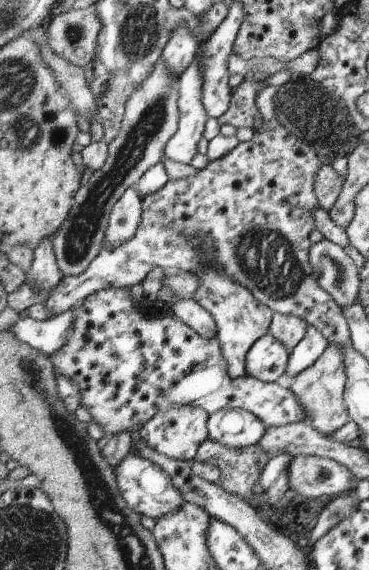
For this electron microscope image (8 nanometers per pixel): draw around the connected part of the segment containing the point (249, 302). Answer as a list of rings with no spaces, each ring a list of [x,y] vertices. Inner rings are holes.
[[[205,266],[205,269],[195,272],[200,282],[194,299],[203,308],[206,308],[215,319],[217,334],[224,358],[228,363],[228,374],[233,378],[241,378],[246,375],[245,362],[248,351],[269,333],[272,318],[275,316],[273,310],[261,304],[252,294],[252,291],[229,278],[225,272],[217,272],[213,266]]]

